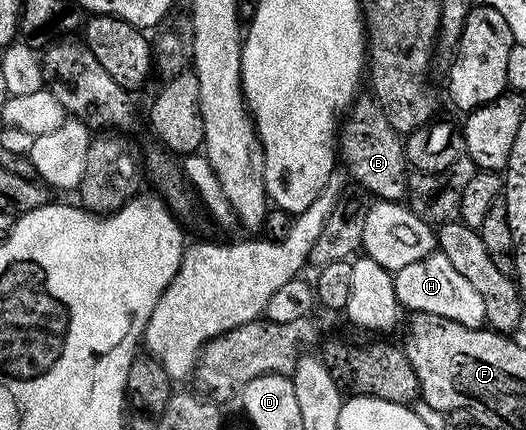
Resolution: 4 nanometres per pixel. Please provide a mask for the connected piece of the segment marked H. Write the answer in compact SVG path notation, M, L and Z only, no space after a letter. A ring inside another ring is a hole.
M434 250L427 258L419 262L411 262L411 266L403 266L393 277L395 282L395 294L401 303L402 309L410 313L426 312L442 316L448 320L459 322L468 328L479 328L485 324L485 311L483 310L483 297L455 266L451 266L450 260Z

